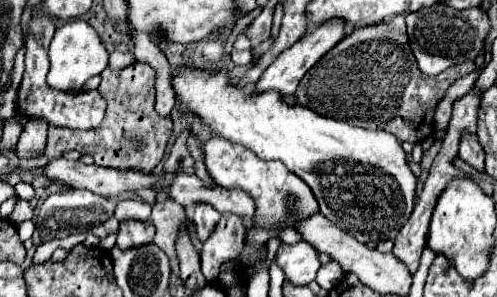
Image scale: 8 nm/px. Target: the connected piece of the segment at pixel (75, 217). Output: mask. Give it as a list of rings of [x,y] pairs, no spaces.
[[[64,187],[62,191],[50,195],[44,199],[44,203],[40,205],[38,213],[34,215],[34,225],[36,231],[32,235],[34,245],[40,245],[44,241],[56,239],[56,237],[68,237],[68,235],[76,235],[76,233],[88,233],[94,225],[104,223],[112,213],[114,213],[114,199],[106,199],[106,197],[98,197],[96,193],[90,193],[86,189],[72,189],[72,187]]]

